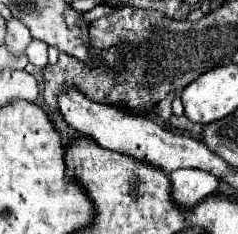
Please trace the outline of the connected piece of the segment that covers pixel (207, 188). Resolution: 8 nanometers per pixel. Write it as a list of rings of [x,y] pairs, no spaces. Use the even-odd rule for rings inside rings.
[[[174,170],[170,174],[172,182],[172,196],[176,198],[176,204],[188,208],[192,204],[198,204],[204,196],[214,194],[220,186],[220,178],[212,172],[204,170]]]

